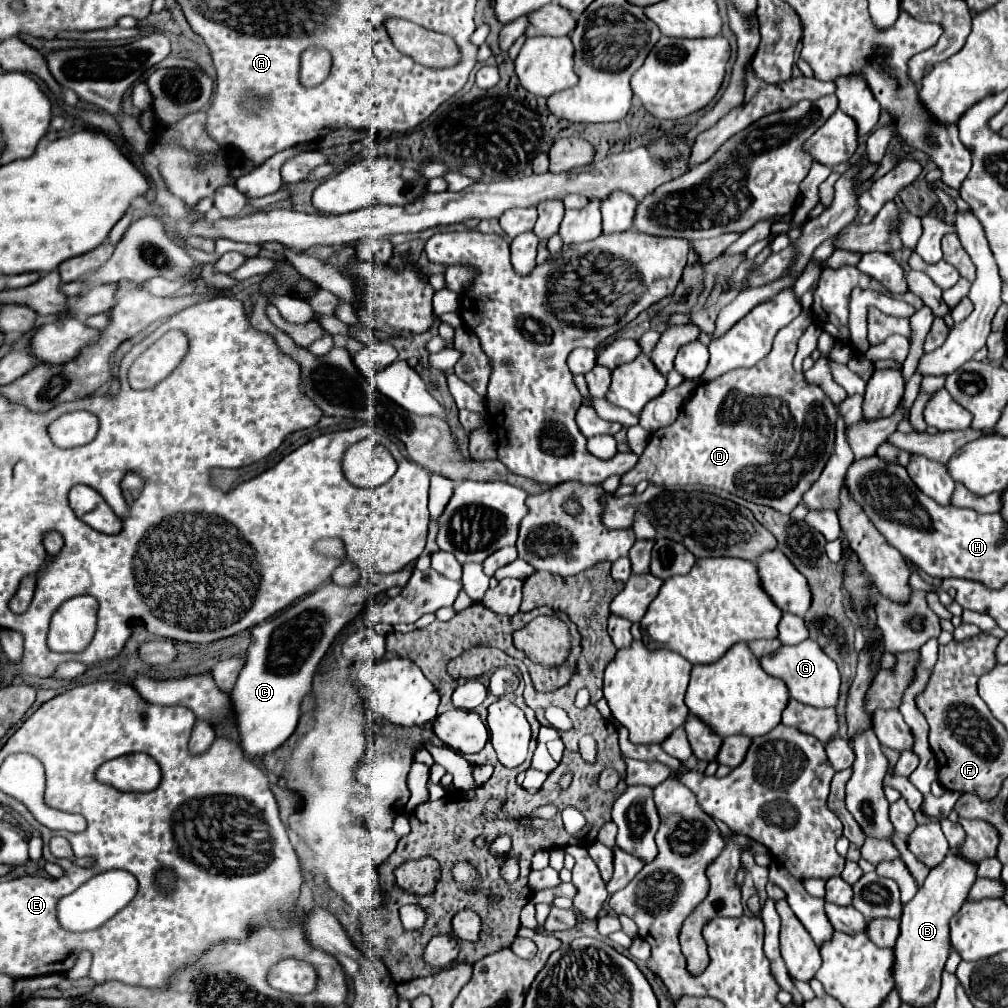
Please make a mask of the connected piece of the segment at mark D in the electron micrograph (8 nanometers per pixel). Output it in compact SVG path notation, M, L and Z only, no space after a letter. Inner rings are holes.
M801 312L791 324L777 332L773 350L765 360L757 362L757 366L735 368L733 372L725 372L725 376L717 376L717 380L699 384L693 390L693 396L683 404L677 420L651 434L643 456L633 470L623 474L621 482L631 486L637 486L641 480L657 486L705 484L737 494L749 502L771 506L783 514L791 514L801 502L801 496L809 490L809 484L821 476L821 468L833 454L835 444L837 406L833 406L819 384L809 384L803 372L793 368L797 340L811 322L813 316ZM767 446L777 446L777 454L769 452Z

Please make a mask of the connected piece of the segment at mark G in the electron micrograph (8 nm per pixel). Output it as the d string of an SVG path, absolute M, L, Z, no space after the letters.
M807 638L797 646L781 646L777 652L763 656L761 666L767 674L781 678L787 684L791 698L795 698L803 704L809 704L809 706L817 706L817 708L837 706L839 686L841 686L841 676L839 676L837 664L813 640Z

